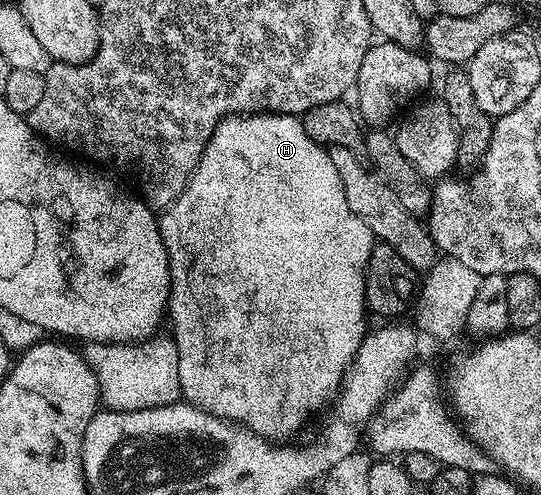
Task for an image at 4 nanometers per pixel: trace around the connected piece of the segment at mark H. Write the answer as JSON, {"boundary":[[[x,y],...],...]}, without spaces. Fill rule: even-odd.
{"boundary":[[[240,114],[229,116],[216,126],[211,140],[195,171],[187,179],[182,194],[167,208],[162,209],[158,217],[161,238],[169,258],[171,271],[171,299],[169,301],[169,324],[175,327],[173,339],[177,346],[178,377],[181,378],[181,396],[194,408],[205,410],[211,416],[220,416],[222,420],[238,422],[251,432],[256,432],[272,442],[287,442],[294,432],[303,428],[303,423],[314,412],[328,407],[334,401],[347,369],[355,360],[361,342],[369,331],[367,316],[369,309],[365,298],[365,278],[371,249],[377,241],[375,236],[349,210],[337,166],[333,166],[331,153],[324,145],[313,142],[305,130],[302,119],[297,116],[278,114]]]}

